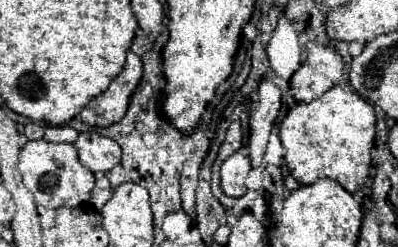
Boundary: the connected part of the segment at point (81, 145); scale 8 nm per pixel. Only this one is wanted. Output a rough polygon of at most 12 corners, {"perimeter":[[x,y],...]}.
{"perimeter":[[79,133],[75,151],[91,173],[107,173],[119,147],[97,133]]}

